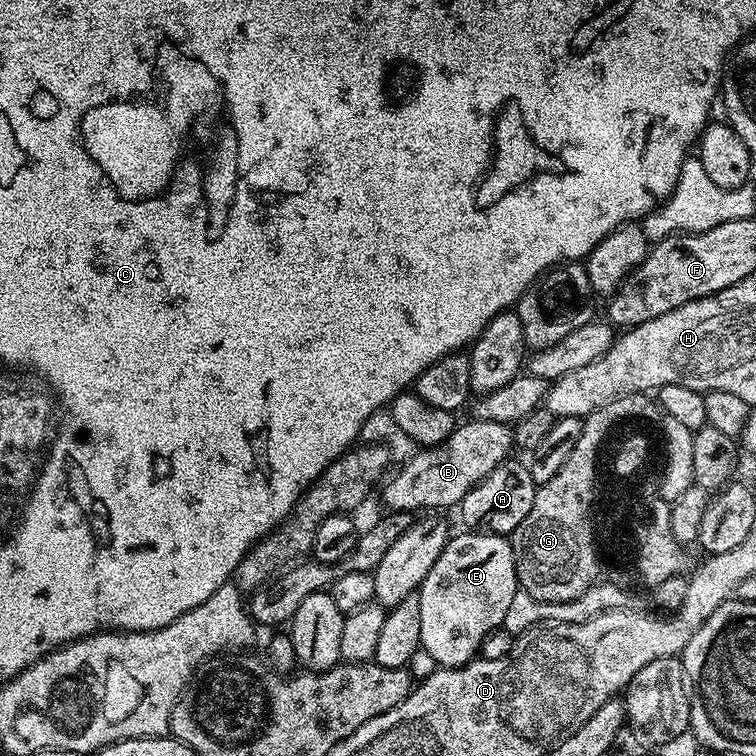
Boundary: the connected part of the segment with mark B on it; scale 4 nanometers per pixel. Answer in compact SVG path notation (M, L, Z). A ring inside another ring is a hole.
M475 418L469 419L469 424L461 423L446 438L446 442L435 444L432 448L420 448L416 453L393 474L387 477L388 485L384 488L384 500L393 512L419 513L421 510L444 510L440 508L455 509L460 503L460 499L466 495L475 484L485 480L494 469L509 459L514 448L514 432L507 424L498 422L486 422Z

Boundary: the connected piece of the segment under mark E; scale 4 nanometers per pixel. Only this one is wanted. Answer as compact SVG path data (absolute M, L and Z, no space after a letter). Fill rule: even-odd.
M468 530L463 533L465 536L453 535L448 541L448 545L442 550L442 554L438 558L438 562L434 562L434 566L430 566L430 574L426 574L426 578L420 583L418 595L420 597L420 605L422 606L422 634L420 635L420 647L429 652L437 666L441 668L460 668L470 661L479 653L480 644L484 641L484 637L497 631L503 625L506 618L506 610L510 610L510 602L514 602L514 594L518 591L516 582L516 567L514 566L514 554L512 553L511 543L503 535L489 534L483 530Z

